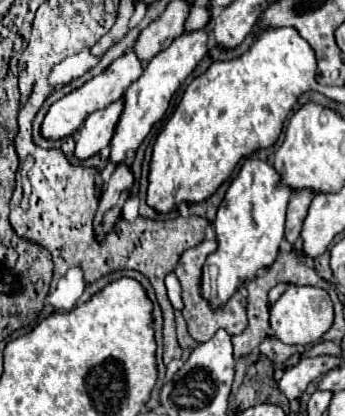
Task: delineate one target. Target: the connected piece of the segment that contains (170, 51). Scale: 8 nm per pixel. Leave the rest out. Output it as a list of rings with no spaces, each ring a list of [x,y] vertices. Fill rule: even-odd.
[[[195,31],[189,35],[181,35],[177,37],[167,49],[159,51],[147,65],[143,75],[131,83],[123,95],[123,113],[121,119],[117,121],[115,127],[115,135],[109,143],[109,161],[113,165],[121,165],[127,161],[127,153],[129,151],[137,151],[137,147],[143,143],[143,139],[149,135],[151,127],[161,121],[161,117],[165,115],[169,101],[173,97],[173,93],[179,89],[179,85],[191,75],[191,71],[197,67],[197,63],[205,57],[207,53],[207,31]]]

